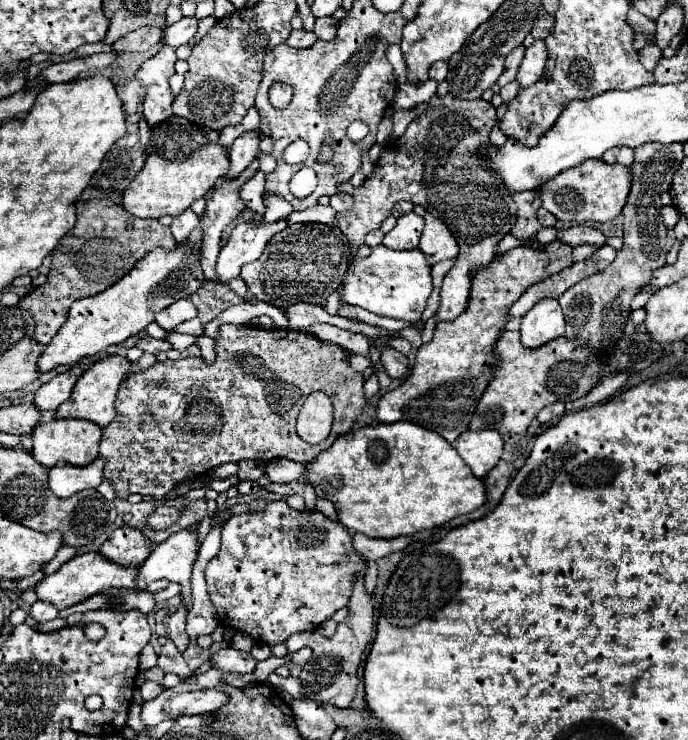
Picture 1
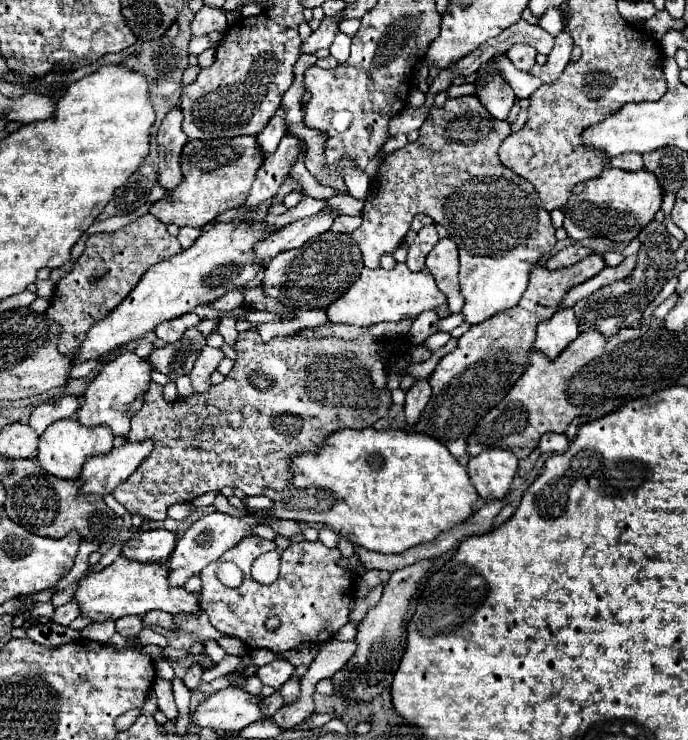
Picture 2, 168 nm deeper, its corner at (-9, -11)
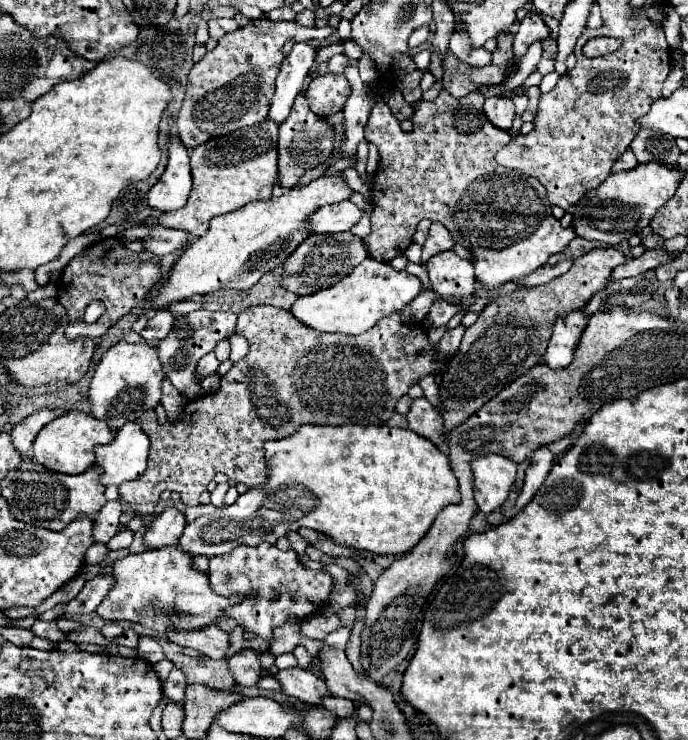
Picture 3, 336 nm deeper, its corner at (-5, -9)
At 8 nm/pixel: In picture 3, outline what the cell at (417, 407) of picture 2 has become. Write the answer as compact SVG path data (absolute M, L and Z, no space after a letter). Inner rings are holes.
M426 398L414 400L406 418L408 418L408 428L412 432L428 438L436 446L442 446L442 442L446 440L446 436L444 436L446 428L442 424L442 416Z

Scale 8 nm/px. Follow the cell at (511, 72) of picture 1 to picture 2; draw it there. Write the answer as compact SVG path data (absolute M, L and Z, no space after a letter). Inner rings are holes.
M514 44L508 52L506 52L506 56L512 60L512 64L518 68L518 70L522 70L522 72L530 72L530 68L536 64L536 50L532 48L532 46L528 46L528 44Z

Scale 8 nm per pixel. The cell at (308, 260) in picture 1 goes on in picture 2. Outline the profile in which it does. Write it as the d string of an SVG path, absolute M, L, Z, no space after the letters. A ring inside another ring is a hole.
M324 232L314 236L314 240L308 240L302 248L278 254L262 272L262 290L266 298L276 298L294 312L304 308L326 308L326 304L336 302L354 284L362 268L362 254L358 252L358 244L354 244L350 234Z

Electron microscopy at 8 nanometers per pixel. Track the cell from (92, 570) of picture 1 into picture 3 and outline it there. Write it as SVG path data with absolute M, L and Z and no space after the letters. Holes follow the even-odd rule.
M164 546L146 550L142 554L130 554L114 564L116 584L108 596L96 608L96 614L104 620L136 622L148 630L168 636L172 630L200 630L216 624L224 618L230 606L242 602L242 594L220 596L210 588L208 574L194 568L194 558L178 548Z

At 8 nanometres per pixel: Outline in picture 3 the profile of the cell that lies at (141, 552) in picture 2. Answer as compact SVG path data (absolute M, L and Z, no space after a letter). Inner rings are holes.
M166 508L148 526L148 530L144 534L144 542L152 548L162 548L162 546L176 544L184 526L186 526L184 512L178 510L178 508Z

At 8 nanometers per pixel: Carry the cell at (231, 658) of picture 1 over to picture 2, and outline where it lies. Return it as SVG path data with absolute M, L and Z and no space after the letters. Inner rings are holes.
M276 660L272 664L266 664L266 666L260 666L256 670L256 676L262 680L264 686L272 686L272 688L280 688L290 676L294 676L296 670L290 662L286 660Z

